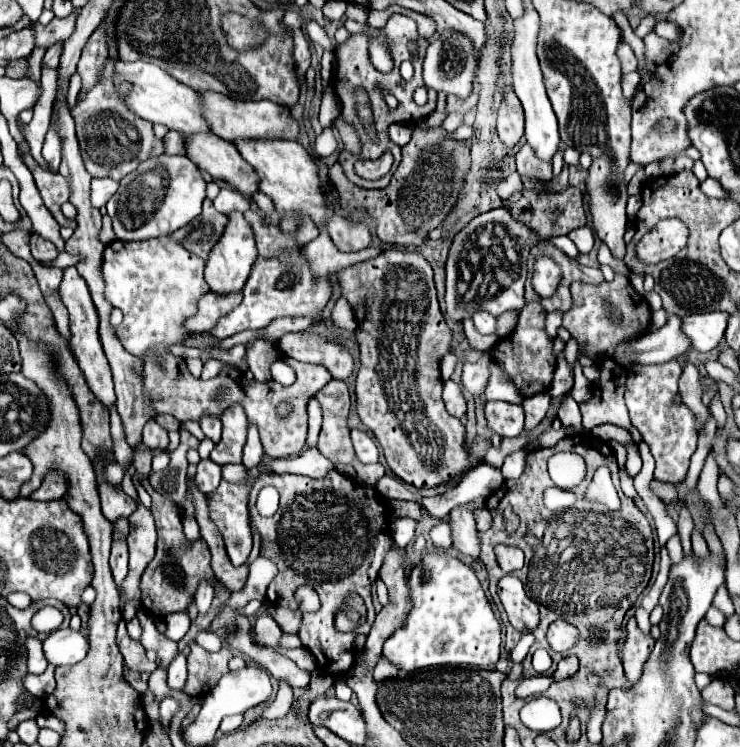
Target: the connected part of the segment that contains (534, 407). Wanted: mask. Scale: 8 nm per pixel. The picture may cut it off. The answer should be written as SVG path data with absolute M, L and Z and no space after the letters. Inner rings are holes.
M547 391L523 399L523 409L525 409L525 431L535 429L535 427L545 419L549 405L551 405L551 395L549 395Z

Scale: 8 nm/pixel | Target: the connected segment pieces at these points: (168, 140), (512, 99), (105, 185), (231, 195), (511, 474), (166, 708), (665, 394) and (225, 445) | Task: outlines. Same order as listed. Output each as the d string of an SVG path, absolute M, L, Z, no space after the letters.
M167 133L165 135L165 145L167 145L167 153L169 155L183 155L183 137L181 133Z
M507 85L499 117L497 117L497 133L505 147L515 147L523 137L523 107L513 93L513 87Z
M93 179L91 181L91 205L101 209L107 205L107 201L113 197L113 193L117 191L117 181L107 179Z
M221 189L221 193L213 201L213 205L221 213L231 213L231 211L245 213L245 211L251 209L251 201L245 195L241 195L239 191L235 191L235 189Z
M521 449L521 451L511 453L505 459L505 463L501 467L501 473L503 473L505 479L515 479L515 477L519 477L523 473L523 469L525 469L525 453L527 453L527 449Z
M165 697L163 701L161 701L161 705L159 705L159 717L161 717L161 727L167 731L169 729L169 723L171 723L171 719L173 719L173 715L177 713L181 709L181 703L177 701L177 699L173 699L173 697Z
M679 359L661 365L633 367L625 383L625 403L633 425L649 445L657 469L655 479L661 483L681 483L687 477L691 455L697 449L697 415L683 403L677 403L677 381L683 373Z
M233 403L221 413L223 437L211 451L211 459L219 465L241 463L241 449L247 439L247 415L239 403Z

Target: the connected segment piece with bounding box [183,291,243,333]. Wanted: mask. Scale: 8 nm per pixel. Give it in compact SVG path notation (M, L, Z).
M207 293L197 303L197 313L189 317L183 327L189 333L203 333L215 325L215 321L231 313L241 303L241 293L231 293L231 297L219 297L217 293Z

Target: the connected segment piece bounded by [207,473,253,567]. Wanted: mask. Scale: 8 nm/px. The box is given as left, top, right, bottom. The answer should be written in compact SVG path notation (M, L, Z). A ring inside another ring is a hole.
M249 473L243 483L227 483L221 481L219 489L207 495L211 505L211 517L215 517L215 523L223 535L227 555L235 567L247 563L253 537L251 537L251 525L249 525L249 493L251 493L251 481Z

